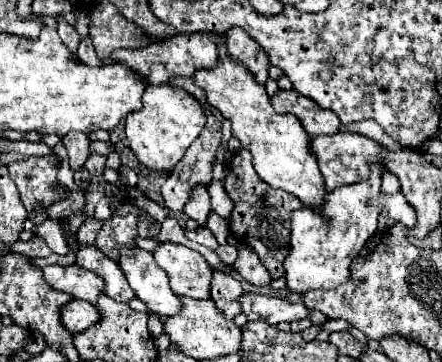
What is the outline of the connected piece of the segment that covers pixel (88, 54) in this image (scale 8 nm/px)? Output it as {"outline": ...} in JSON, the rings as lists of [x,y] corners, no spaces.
{"outline":[[[89,34],[81,38],[81,44],[79,44],[79,48],[77,48],[77,56],[79,56],[79,60],[81,60],[83,64],[87,64],[87,66],[99,66],[99,64],[101,64],[101,60],[99,60],[97,54],[95,54],[95,48],[93,48],[93,42],[91,42],[91,36],[89,36]]]}

